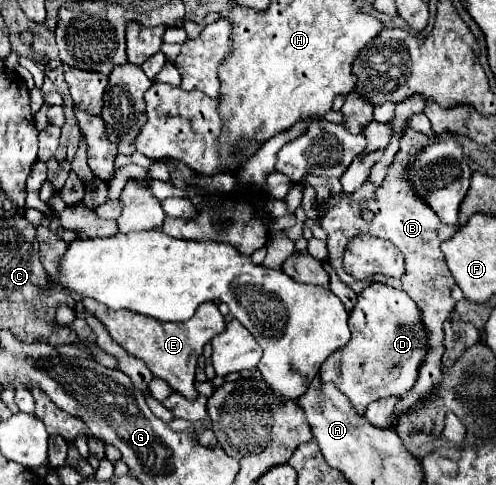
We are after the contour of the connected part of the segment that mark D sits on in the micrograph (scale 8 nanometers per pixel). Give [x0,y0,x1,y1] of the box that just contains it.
[320,282,428,416]

